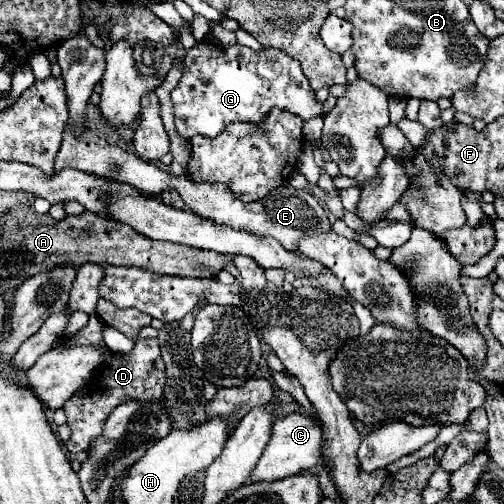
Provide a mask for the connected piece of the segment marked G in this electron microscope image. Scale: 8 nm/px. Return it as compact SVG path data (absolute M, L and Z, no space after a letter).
M198 43L194 49L186 51L184 75L172 91L172 103L176 131L182 139L194 135L216 137L232 121L260 125L272 107L286 109L304 121L322 115L322 103L314 99L314 91L310 89L300 63L274 47L252 51L240 45L222 49L214 43Z

